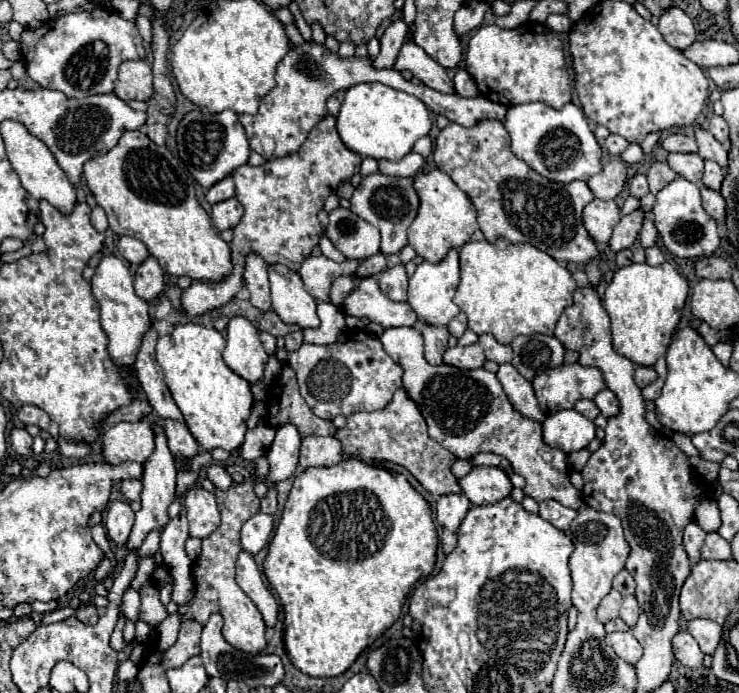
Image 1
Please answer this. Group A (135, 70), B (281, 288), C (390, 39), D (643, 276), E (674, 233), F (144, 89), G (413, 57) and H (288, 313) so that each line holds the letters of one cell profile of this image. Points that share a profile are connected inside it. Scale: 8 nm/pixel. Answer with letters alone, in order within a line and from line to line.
A F
B H
C
D
E
G

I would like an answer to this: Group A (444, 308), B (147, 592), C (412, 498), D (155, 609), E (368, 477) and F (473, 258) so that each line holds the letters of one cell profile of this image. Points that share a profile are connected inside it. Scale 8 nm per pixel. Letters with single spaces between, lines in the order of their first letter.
A
B D
C E
F

